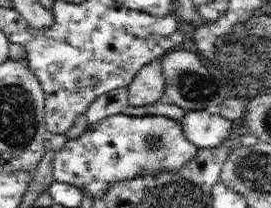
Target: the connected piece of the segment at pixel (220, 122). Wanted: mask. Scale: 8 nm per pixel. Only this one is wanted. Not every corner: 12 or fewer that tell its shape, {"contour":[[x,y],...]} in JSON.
{"contour":[[190,110],[181,124],[200,149],[222,146],[233,121],[217,110]]}

